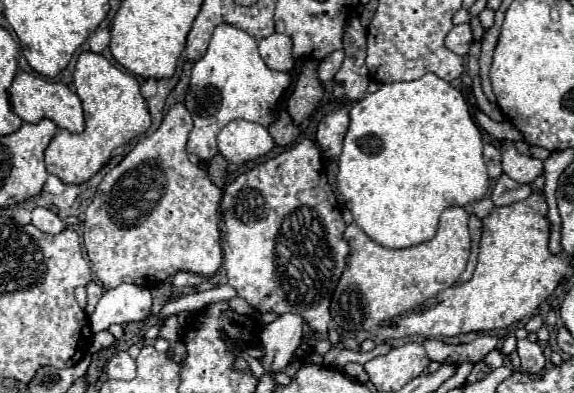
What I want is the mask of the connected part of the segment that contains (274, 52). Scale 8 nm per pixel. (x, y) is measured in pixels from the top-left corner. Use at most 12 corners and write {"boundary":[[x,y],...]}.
{"boundary":[[272,33],[258,43],[264,63],[292,71],[292,39]]}

